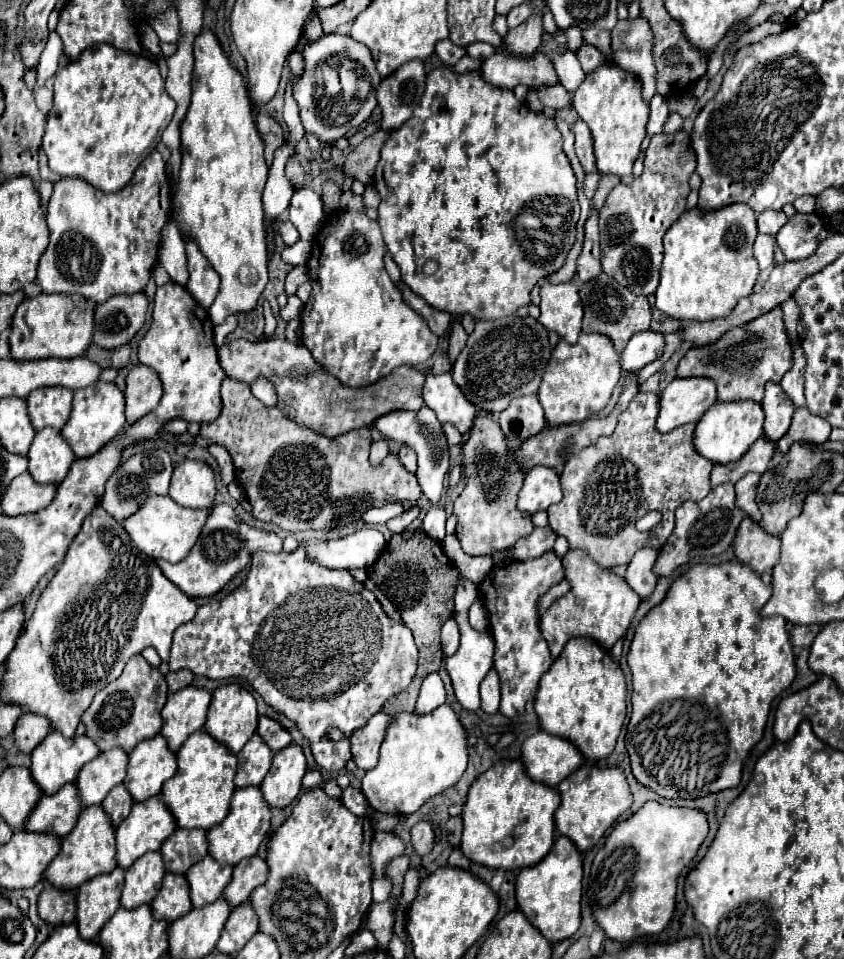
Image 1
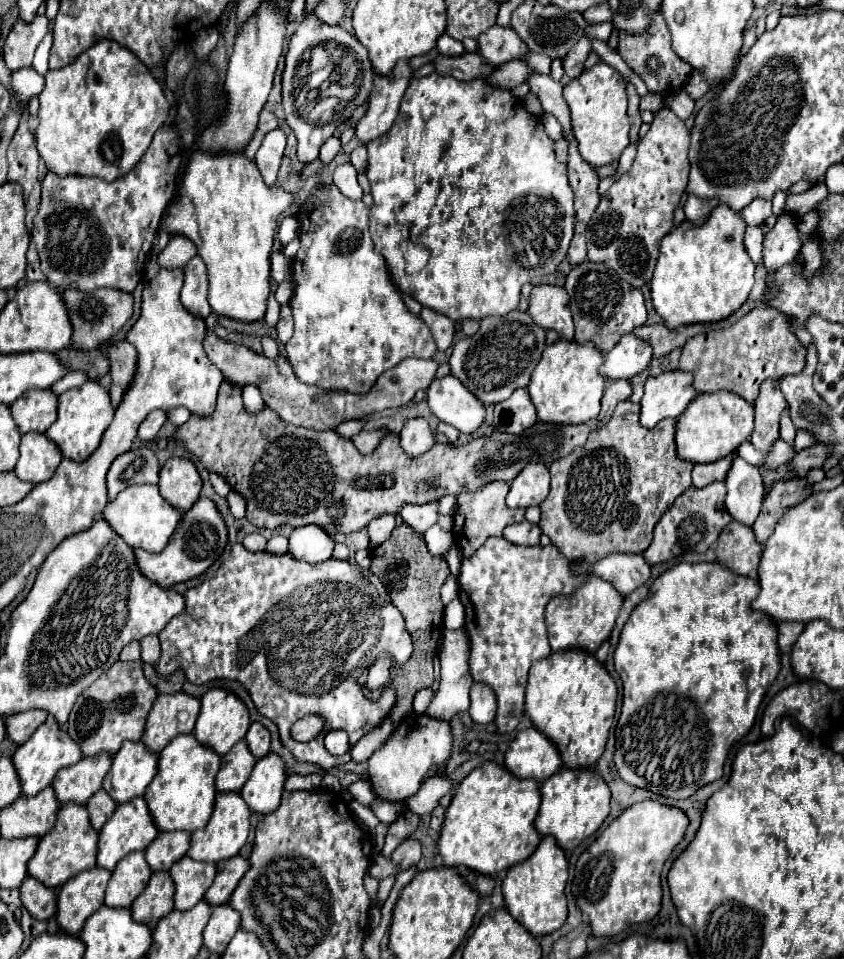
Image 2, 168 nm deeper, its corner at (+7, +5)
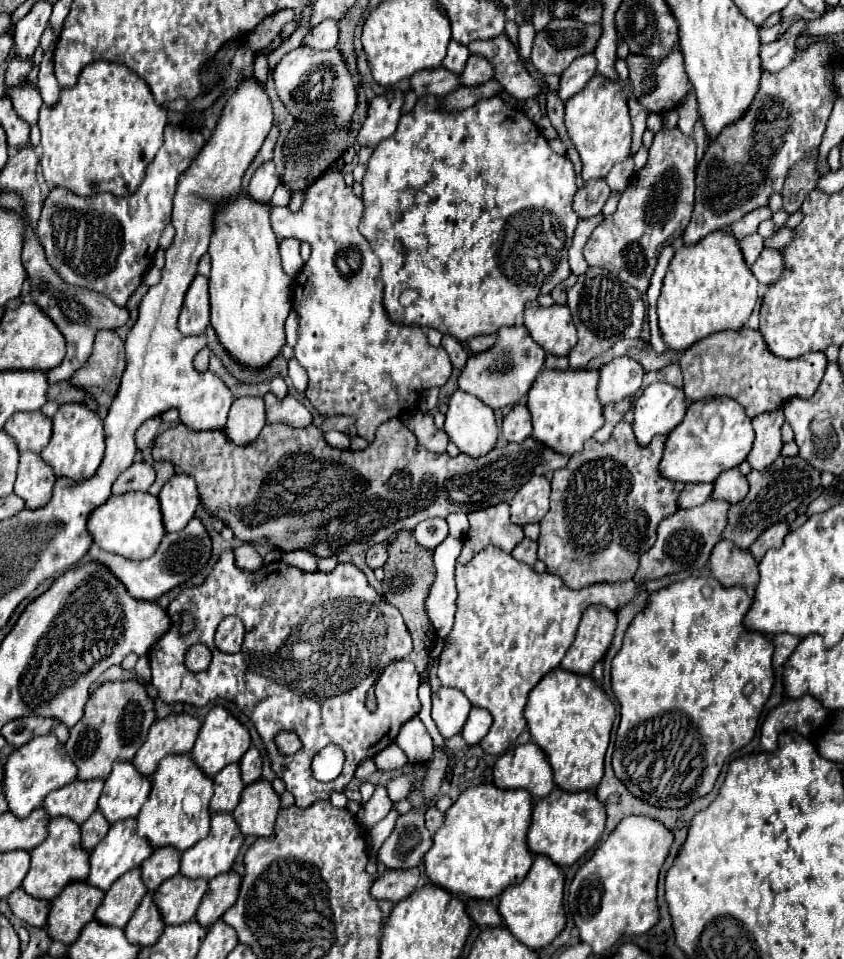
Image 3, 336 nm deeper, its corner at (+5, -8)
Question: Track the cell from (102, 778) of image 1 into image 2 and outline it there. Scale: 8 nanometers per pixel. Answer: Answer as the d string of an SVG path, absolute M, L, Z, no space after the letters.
M103 751L93 757L83 757L79 763L65 767L55 775L53 789L61 803L79 803L85 805L89 797L101 789L105 775L113 763L113 755Z

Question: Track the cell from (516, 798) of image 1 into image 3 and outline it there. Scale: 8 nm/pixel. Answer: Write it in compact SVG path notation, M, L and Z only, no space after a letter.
M493 784L467 788L445 812L445 822L433 834L433 846L425 852L427 878L453 896L475 900L493 900L505 888L521 884L533 862L527 848L531 808L529 792L505 792Z

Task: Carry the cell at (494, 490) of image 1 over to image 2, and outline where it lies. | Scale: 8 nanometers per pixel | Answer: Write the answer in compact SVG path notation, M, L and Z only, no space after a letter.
M497 481L497 483L489 483L473 493L463 491L461 495L457 495L457 511L453 517L453 537L457 539L461 553L467 557L471 553L475 553L477 547L481 547L483 541L487 541L493 535L501 535L503 529L507 525L519 523L525 519L525 509L509 509L505 505L505 497L509 493L509 483Z

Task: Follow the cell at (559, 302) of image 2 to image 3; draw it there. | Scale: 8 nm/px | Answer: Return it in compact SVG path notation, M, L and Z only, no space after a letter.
M553 304L549 308L527 308L523 312L523 324L529 336L549 354L567 356L577 344L575 326L567 306Z

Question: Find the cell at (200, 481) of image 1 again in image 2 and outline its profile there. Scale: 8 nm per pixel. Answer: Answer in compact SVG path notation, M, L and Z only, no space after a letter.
M171 457L159 473L159 489L175 509L189 511L201 493L201 477L197 467L185 457Z

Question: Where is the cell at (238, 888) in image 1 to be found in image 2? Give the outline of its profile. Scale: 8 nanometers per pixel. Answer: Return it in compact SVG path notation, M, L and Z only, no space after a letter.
M241 855L225 859L223 863L217 863L217 877L213 881L213 885L207 889L207 903L215 905L225 905L229 901L229 897L233 895L237 883L243 879L243 875L249 871L249 861Z

